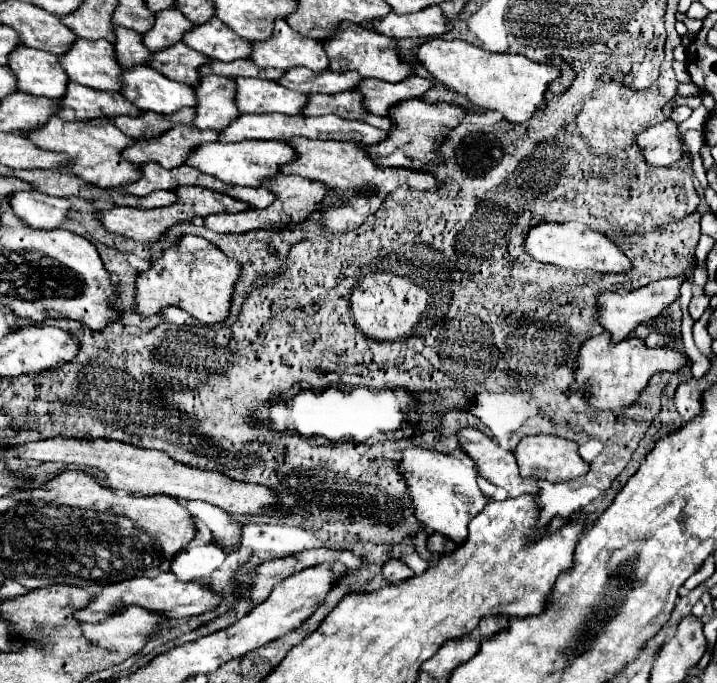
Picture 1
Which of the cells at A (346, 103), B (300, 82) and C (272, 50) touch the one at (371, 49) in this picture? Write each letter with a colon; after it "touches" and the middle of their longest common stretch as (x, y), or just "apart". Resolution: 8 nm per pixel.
A: apart
B: touches (347, 71)
C: touches (326, 54)

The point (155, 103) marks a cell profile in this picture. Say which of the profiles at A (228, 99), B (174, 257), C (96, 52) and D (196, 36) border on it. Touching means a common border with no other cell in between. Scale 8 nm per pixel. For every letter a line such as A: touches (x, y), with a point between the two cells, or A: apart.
A: touches (195, 97)
B: apart
C: touches (123, 80)
D: apart

